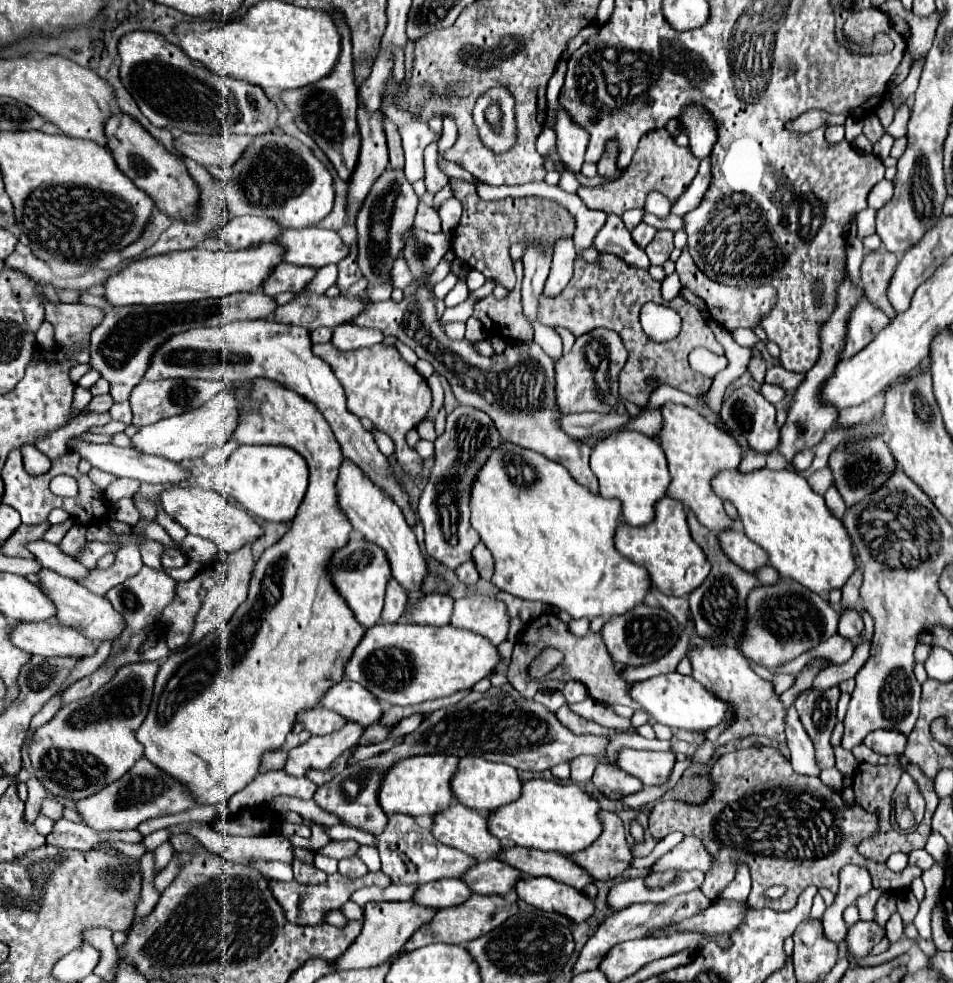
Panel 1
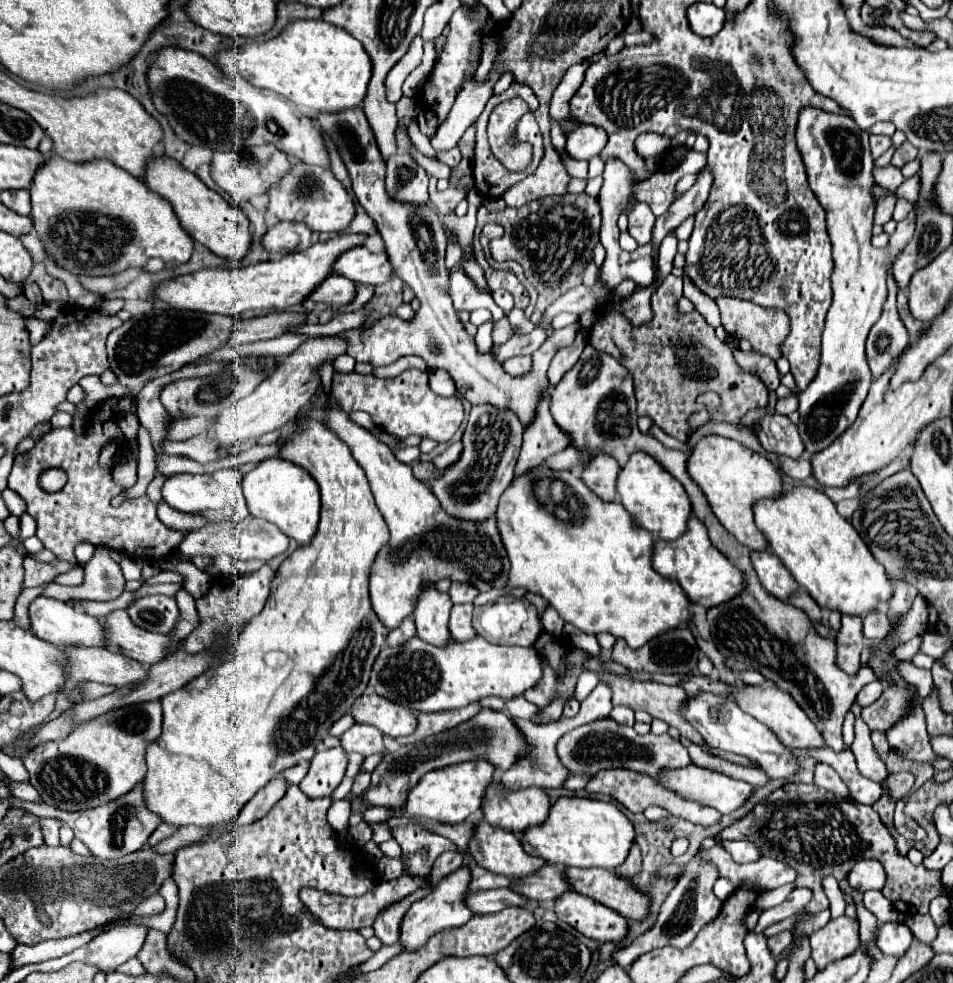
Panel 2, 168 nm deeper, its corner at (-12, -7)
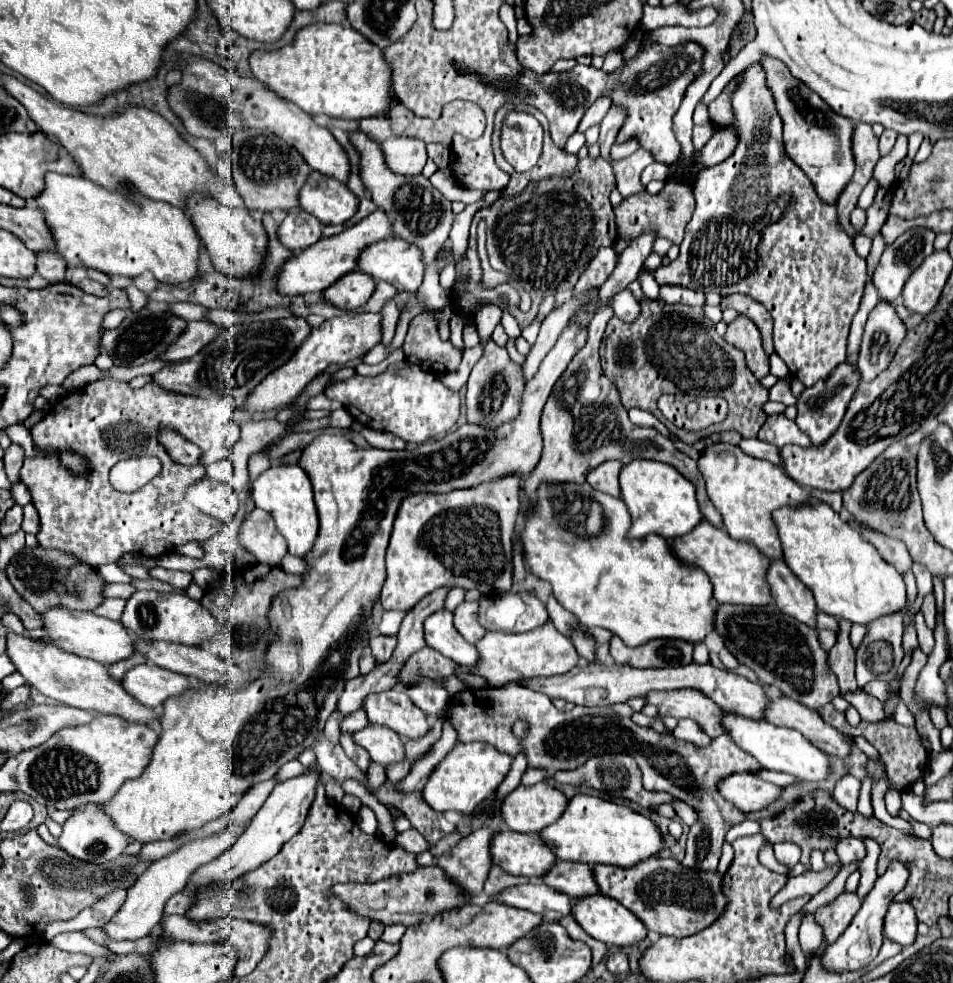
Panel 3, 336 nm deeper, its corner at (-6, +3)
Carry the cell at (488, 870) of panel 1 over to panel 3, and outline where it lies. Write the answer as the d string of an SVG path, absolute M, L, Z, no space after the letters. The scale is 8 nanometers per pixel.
M556 860L554 866L542 876L542 882L562 894L568 894L570 898L598 892L598 886L594 884L592 868L588 864Z

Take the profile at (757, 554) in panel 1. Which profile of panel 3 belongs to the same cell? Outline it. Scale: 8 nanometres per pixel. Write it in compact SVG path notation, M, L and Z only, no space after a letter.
M770 560L766 580L774 596L774 604L782 612L794 616L796 620L802 620L804 624L814 626L816 620L814 596L810 596L810 590L794 576L794 572L790 572L784 560Z

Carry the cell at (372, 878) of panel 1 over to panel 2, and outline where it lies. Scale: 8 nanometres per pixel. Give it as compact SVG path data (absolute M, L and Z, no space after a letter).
M406 874L398 880L382 880L376 884L376 888L364 896L356 896L356 898L346 898L346 896L340 896L340 894L330 894L330 892L320 892L320 890L310 890L310 888L304 888L300 892L300 898L302 902L310 908L310 912L314 916L318 916L318 920L328 926L328 928L334 928L334 930L360 930L364 926L372 926L372 922L392 904L400 902L402 898L406 898L406 894L412 894L420 888L428 888L430 882L426 878L412 878L412 874Z

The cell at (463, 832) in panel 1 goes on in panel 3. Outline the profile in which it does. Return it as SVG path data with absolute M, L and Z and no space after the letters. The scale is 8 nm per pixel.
M500 830L490 840L492 862L504 872L526 878L542 878L554 864L554 852L536 834Z

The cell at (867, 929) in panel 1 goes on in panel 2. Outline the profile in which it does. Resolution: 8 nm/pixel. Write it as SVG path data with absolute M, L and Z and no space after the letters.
M888 922L888 924L884 924L884 926L878 928L876 946L878 946L884 954L904 956L906 950L910 948L912 940L914 940L914 934L910 932L910 928L908 928L906 924Z

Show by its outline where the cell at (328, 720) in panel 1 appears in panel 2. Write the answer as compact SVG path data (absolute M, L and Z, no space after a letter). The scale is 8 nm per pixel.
M354 724L350 730L346 730L342 736L342 748L346 752L358 752L364 758L372 754L384 754L384 734L368 724Z

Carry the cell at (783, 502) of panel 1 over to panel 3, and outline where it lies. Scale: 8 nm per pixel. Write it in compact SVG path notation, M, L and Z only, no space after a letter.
M826 502L778 508L772 516L788 568L812 590L818 610L858 624L886 616L906 606L902 576L878 556L878 550L862 538L854 524L844 522Z

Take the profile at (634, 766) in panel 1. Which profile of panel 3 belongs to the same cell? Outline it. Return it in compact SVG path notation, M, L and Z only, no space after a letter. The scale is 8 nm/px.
M730 774L718 782L718 792L742 812L756 812L766 808L778 794L780 786L760 780L754 774Z

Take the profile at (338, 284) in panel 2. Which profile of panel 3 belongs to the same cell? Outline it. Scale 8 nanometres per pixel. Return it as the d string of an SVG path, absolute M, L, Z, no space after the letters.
M352 270L340 280L336 280L332 286L328 286L326 292L322 292L322 298L332 302L336 308L358 310L368 302L372 292L374 280L360 270Z

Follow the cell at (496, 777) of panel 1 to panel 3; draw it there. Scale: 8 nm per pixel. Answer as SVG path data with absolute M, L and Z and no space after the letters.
M546 782L534 786L518 786L512 790L500 808L500 816L514 832L540 832L550 826L566 808L566 796Z

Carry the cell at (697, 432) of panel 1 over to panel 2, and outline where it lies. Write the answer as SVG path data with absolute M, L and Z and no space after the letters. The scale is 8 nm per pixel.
M706 436L688 456L688 474L706 494L712 512L720 520L720 524L746 548L750 550L766 550L768 540L754 524L752 506L762 498L778 498L784 492L784 482L776 466L750 448L722 436Z

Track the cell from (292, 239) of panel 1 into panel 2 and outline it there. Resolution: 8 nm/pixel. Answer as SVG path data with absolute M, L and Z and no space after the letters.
M364 246L352 248L344 252L336 264L336 274L350 278L358 284L370 284L370 286L382 286L390 282L394 276L394 266L388 260L386 252L370 252Z

